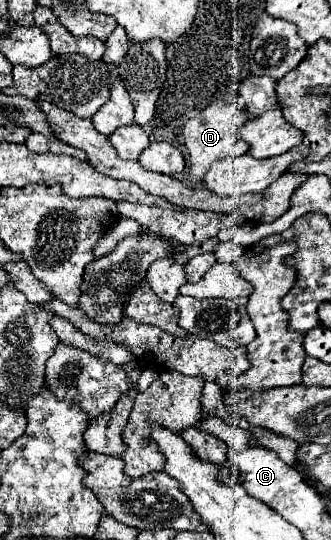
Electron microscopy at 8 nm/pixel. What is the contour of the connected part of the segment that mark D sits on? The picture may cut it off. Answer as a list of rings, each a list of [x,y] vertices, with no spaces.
[[[211,105],[207,109],[203,109],[195,119],[189,119],[185,125],[183,125],[183,143],[189,151],[189,159],[191,159],[191,167],[189,167],[189,173],[187,173],[187,179],[197,185],[203,181],[203,175],[207,173],[209,165],[213,161],[219,161],[219,159],[225,159],[225,157],[239,157],[239,155],[245,155],[249,151],[249,145],[241,139],[237,139],[233,143],[233,129],[241,127],[245,123],[245,113],[239,105]]]

